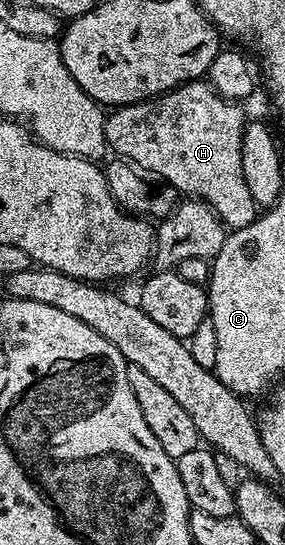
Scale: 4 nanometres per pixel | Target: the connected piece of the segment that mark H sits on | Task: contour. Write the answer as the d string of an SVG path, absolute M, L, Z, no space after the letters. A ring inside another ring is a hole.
M209 82L181 83L153 99L141 99L139 103L128 103L125 107L111 110L106 115L106 146L115 156L134 164L143 172L151 176L159 175L162 178L159 180L165 186L173 187L175 192L186 197L203 199L221 217L227 228L243 227L258 218L260 208L252 201L248 185L244 185L240 145L248 116L238 107L241 106L235 100L219 95Z

